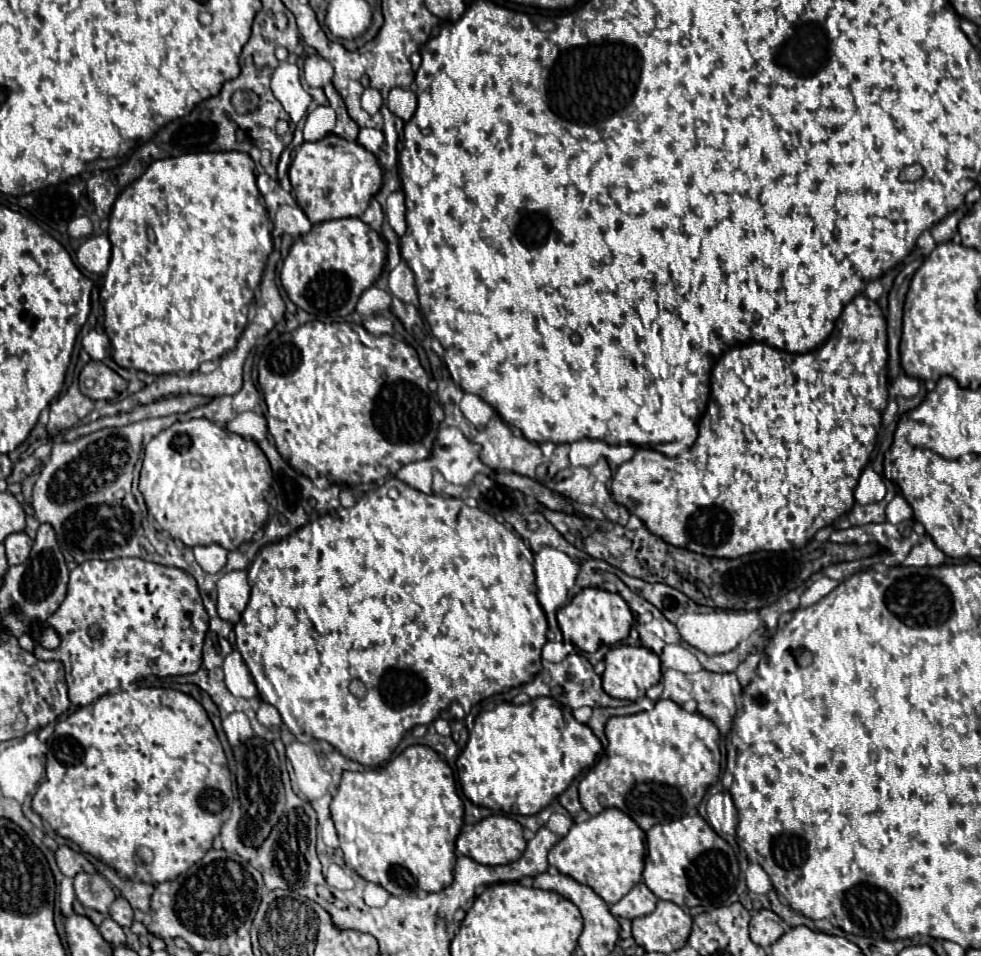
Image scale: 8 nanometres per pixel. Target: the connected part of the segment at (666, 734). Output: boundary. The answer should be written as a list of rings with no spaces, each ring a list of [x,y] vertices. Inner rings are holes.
[[[659,700],[651,712],[609,718],[605,734],[609,740],[605,756],[585,774],[579,784],[581,806],[593,816],[605,808],[619,808],[647,832],[655,824],[687,816],[699,806],[707,788],[720,779],[719,730],[699,712],[689,714],[673,700]]]

